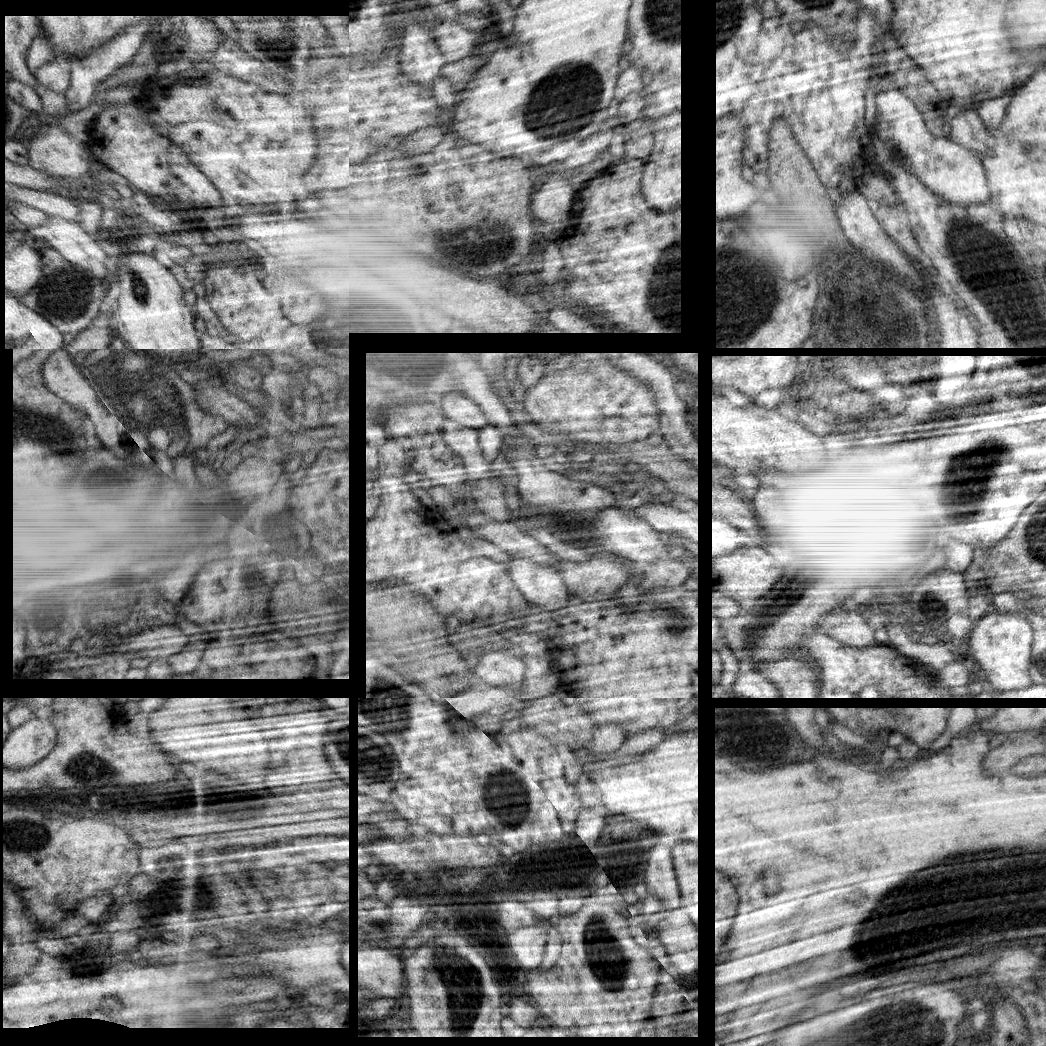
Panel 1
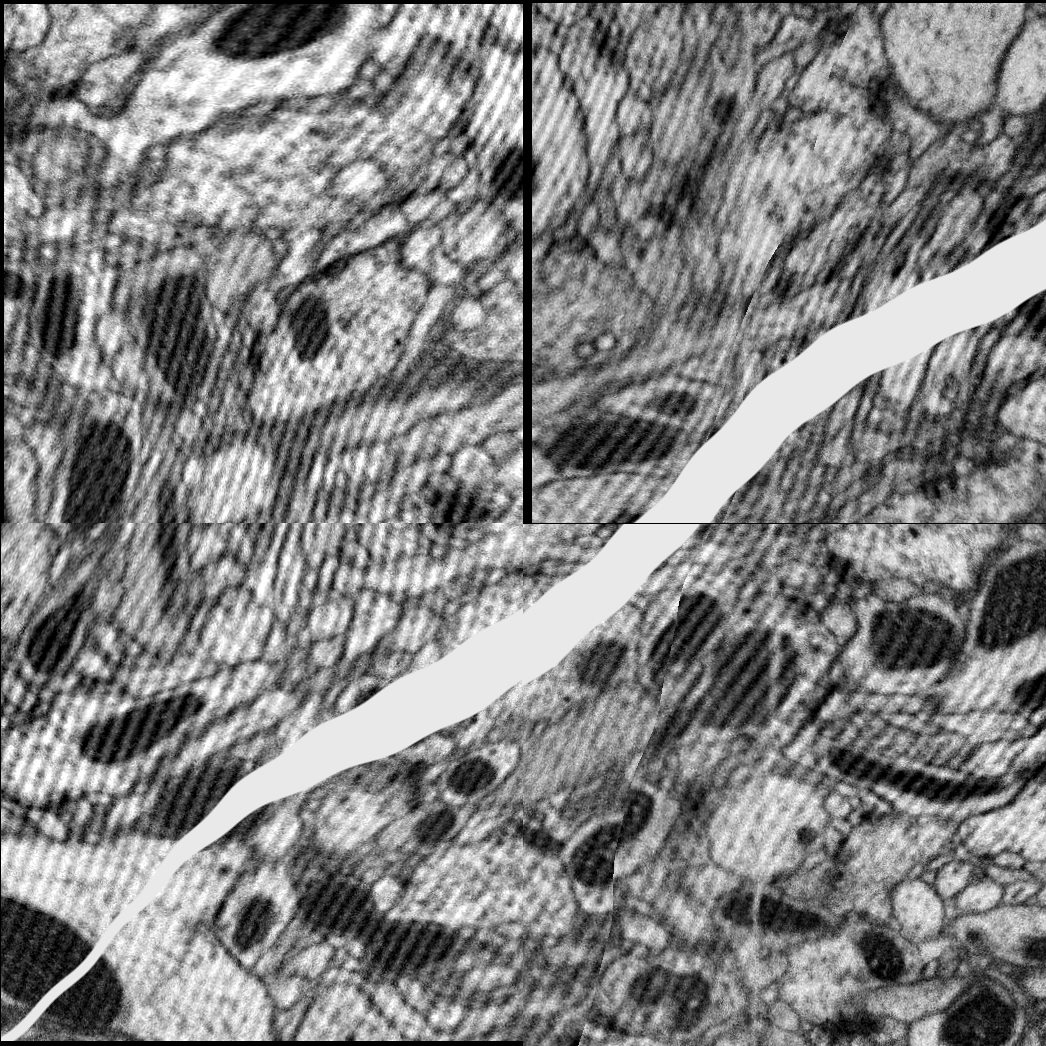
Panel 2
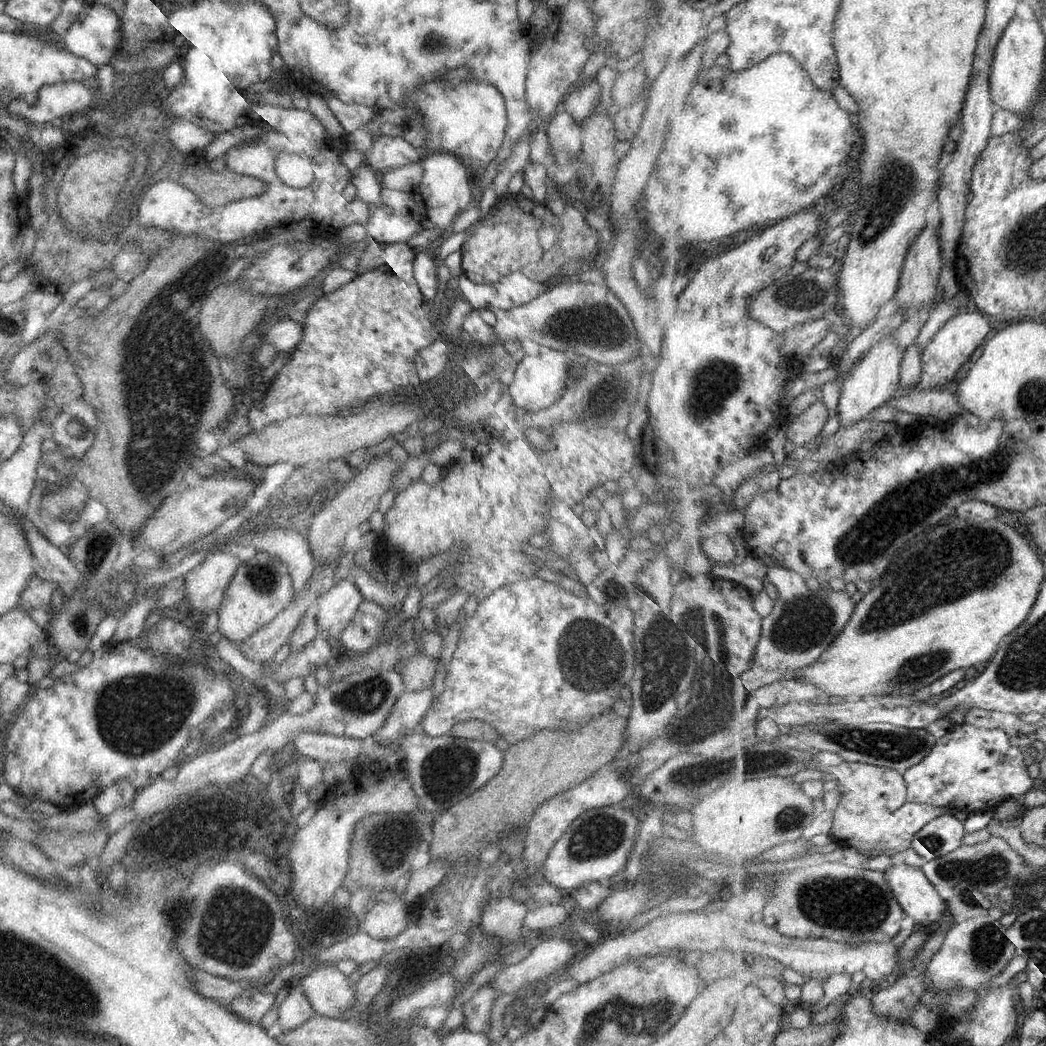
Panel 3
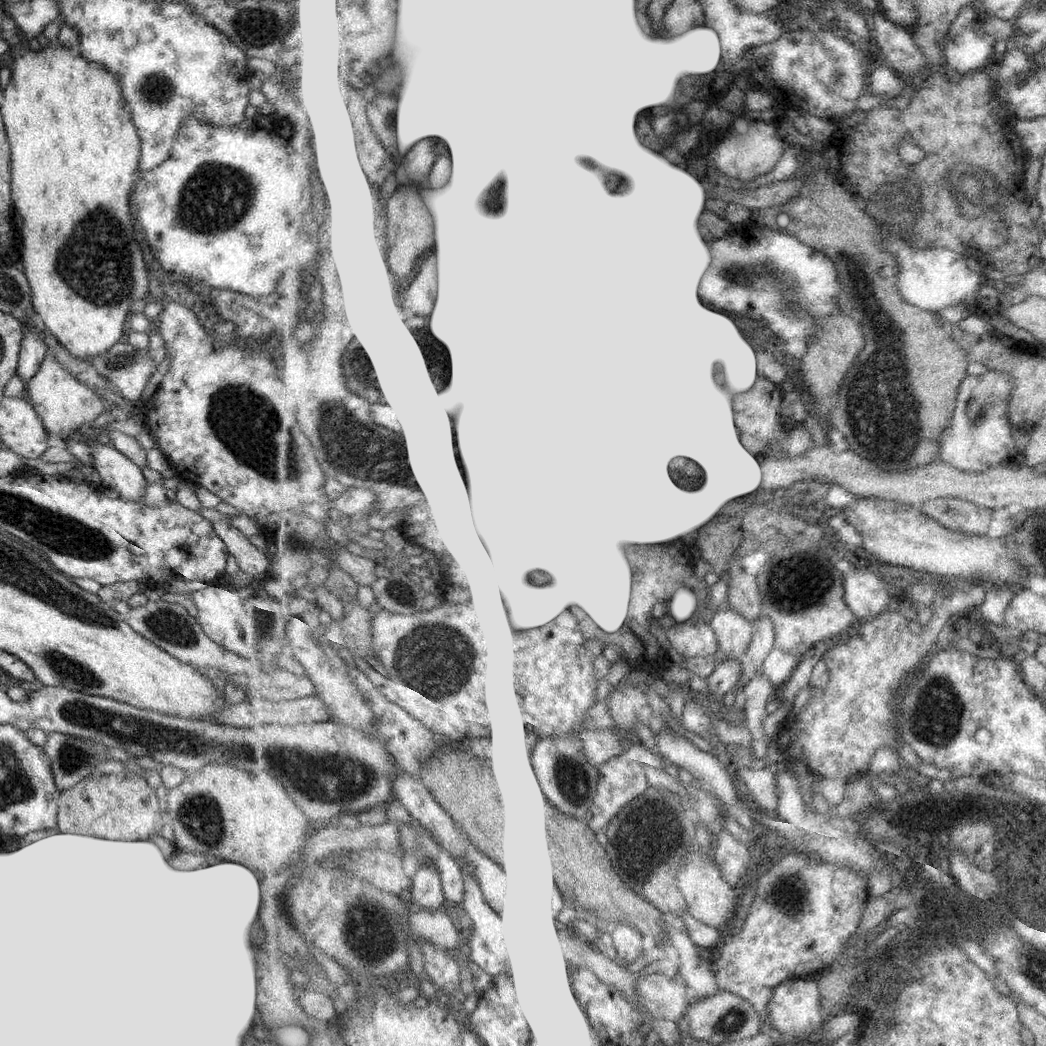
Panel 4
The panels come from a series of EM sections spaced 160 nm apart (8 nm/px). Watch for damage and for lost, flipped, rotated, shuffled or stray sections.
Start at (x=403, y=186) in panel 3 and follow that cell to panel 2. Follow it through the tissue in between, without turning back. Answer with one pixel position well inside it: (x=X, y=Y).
(x=431, y=205)

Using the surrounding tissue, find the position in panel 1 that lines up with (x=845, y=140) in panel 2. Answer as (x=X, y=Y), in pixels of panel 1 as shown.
(x=181, y=118)

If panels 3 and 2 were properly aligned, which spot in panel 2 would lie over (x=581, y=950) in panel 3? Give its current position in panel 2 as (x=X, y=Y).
(x=588, y=969)

